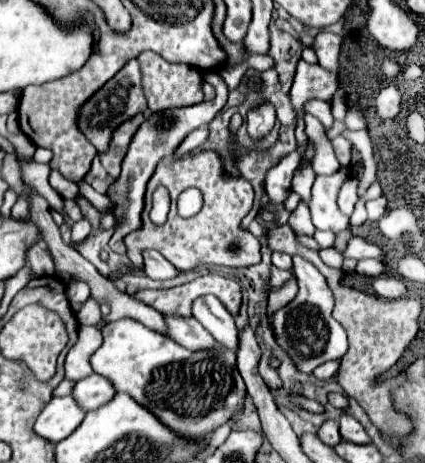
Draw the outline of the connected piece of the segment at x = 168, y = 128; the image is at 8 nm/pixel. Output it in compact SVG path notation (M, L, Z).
M219 79L217 81L217 97L213 101L203 101L199 105L191 105L191 107L181 107L181 109L169 109L169 111L163 111L163 113L153 113L151 119L147 119L139 131L135 133L131 145L129 145L129 151L123 159L123 169L121 169L121 177L115 181L109 197L111 201L115 203L115 209L113 209L113 215L119 217L119 225L117 225L117 231L115 235L111 237L113 241L113 249L125 249L125 243L123 243L123 235L129 233L129 231L135 231L135 229L141 229L141 211L145 207L145 189L147 189L147 181L151 179L157 163L165 157L171 157L171 153L179 147L179 143L193 131L193 129L199 129L203 125L207 125L227 103L227 87L225 83Z

